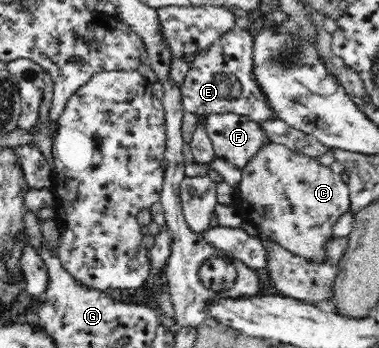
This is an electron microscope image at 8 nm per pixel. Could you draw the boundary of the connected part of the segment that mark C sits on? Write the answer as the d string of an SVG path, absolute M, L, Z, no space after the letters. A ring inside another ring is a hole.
M268 142L261 146L246 168L241 170L238 191L248 204L248 216L259 228L260 235L282 245L292 254L308 259L312 263L326 263L326 242L332 239L332 228L336 221L351 209L349 189L341 174L334 174L328 166L319 164L318 158L305 156L289 150L284 144Z

